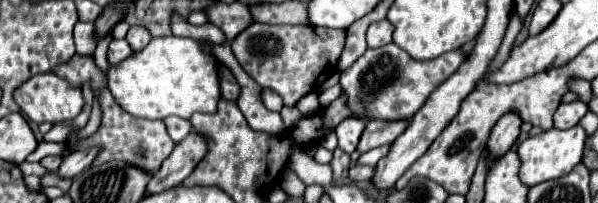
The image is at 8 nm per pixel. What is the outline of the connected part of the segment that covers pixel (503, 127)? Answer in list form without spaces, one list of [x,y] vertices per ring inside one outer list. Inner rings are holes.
[[[505,114],[499,118],[499,122],[493,126],[489,142],[487,142],[487,150],[489,150],[489,168],[495,164],[495,160],[501,154],[507,154],[509,148],[513,148],[513,144],[519,138],[519,128],[521,128],[521,118],[517,114]]]

